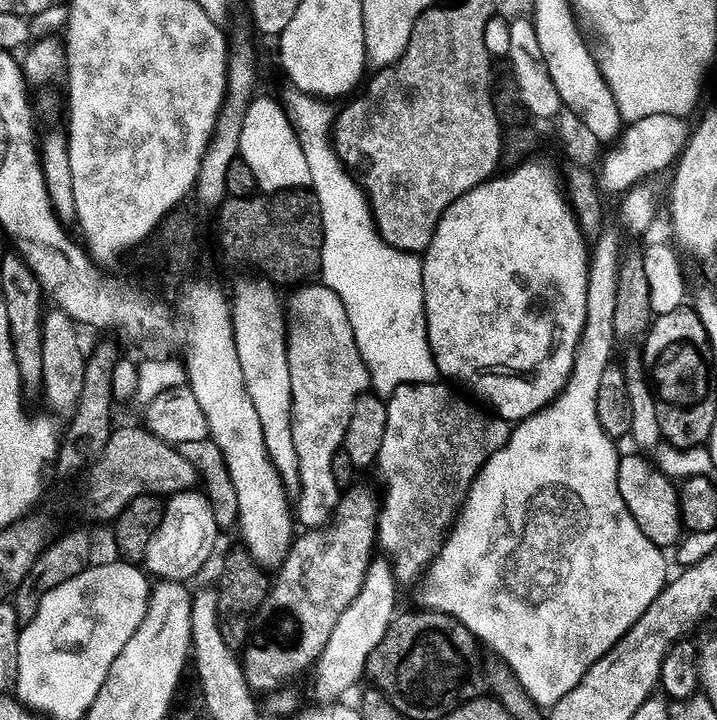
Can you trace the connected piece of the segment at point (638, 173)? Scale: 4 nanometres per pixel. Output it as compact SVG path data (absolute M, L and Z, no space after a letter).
M650 114L631 121L614 145L607 150L596 172L597 185L603 193L621 195L629 188L649 179L648 176L667 170L676 162L688 141L690 126L683 117L672 114Z

